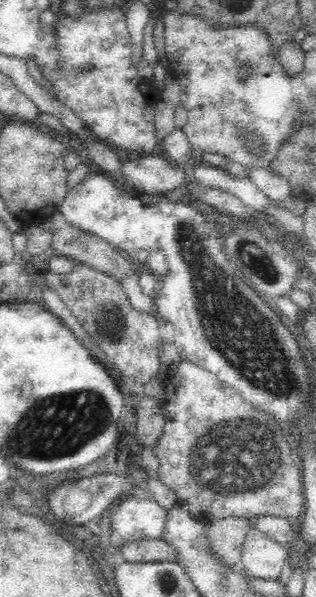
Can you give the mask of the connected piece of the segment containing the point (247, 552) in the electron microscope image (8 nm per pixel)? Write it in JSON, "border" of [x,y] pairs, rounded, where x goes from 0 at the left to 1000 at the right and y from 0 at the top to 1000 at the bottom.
{"border":[[[801,886],[769,911],[759,950],[807,970],[883,972],[908,941],[902,918],[842,893]]]}

